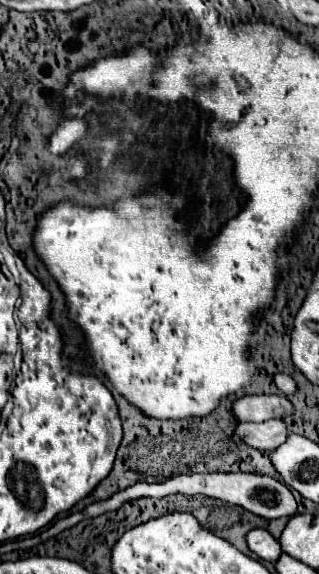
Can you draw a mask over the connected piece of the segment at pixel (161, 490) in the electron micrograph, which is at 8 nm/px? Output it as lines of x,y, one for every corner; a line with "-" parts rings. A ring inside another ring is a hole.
199,473
199,475
177,475
177,477
171,477
167,479
165,483
135,483
123,491
117,491
115,495
111,495
109,499
105,501
97,501
89,507
85,507
81,513
73,513
73,515
67,515
63,519
59,519
55,525
51,525
49,529
41,531
39,535
35,535
39,541
45,541
49,537
55,537
59,531
65,531
67,527
73,527
75,523
79,523
81,519
85,517
93,517
93,515
101,515
105,511
115,511
117,507
121,507
125,501
129,499
139,499
139,497
165,497
165,495
171,495
171,493
183,493
183,495
207,495
207,497
215,497
215,499
223,499
227,503
233,503
233,505
239,505
255,515
261,515
265,519
277,519
277,517
291,517
295,515
295,509
297,509
297,503
295,503
295,497
291,493
291,489
283,483
283,481
277,481
269,475
255,475
255,473

